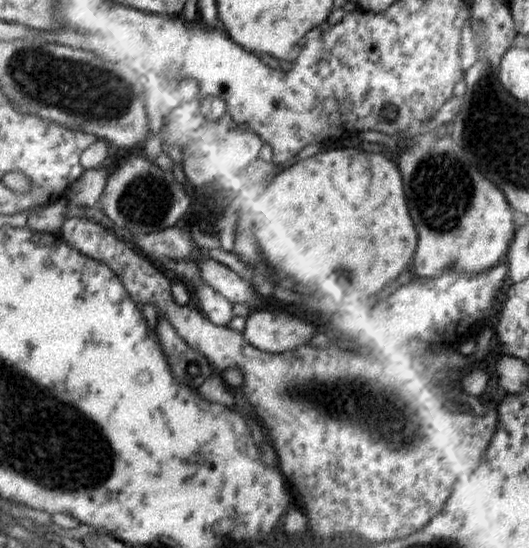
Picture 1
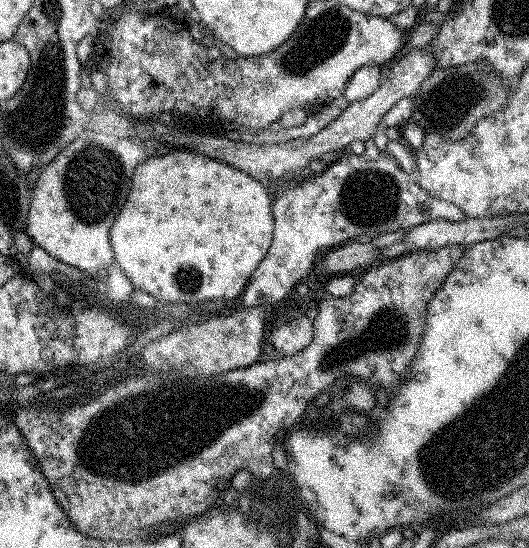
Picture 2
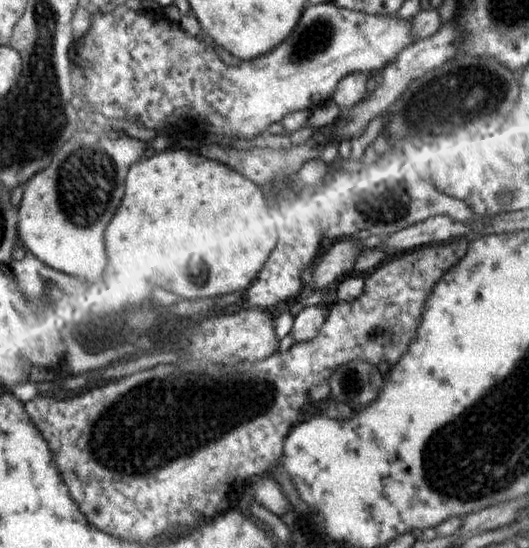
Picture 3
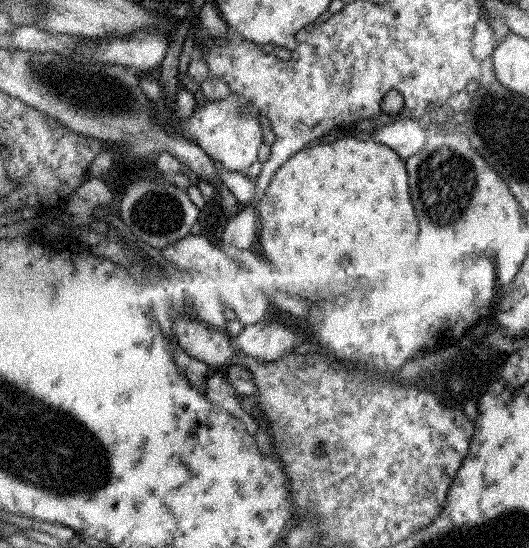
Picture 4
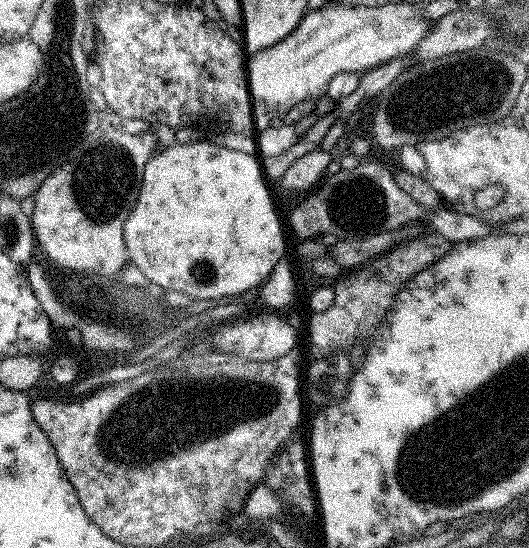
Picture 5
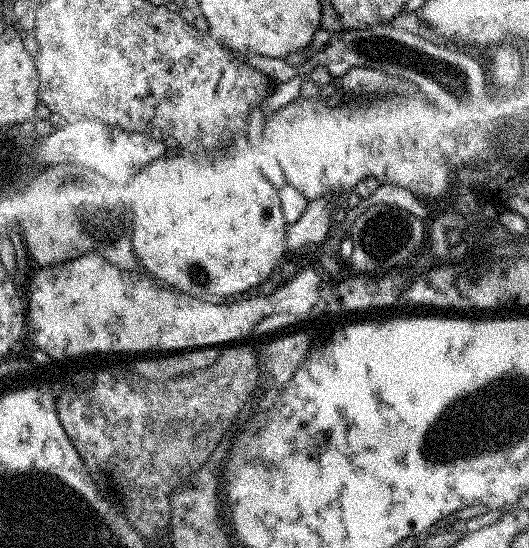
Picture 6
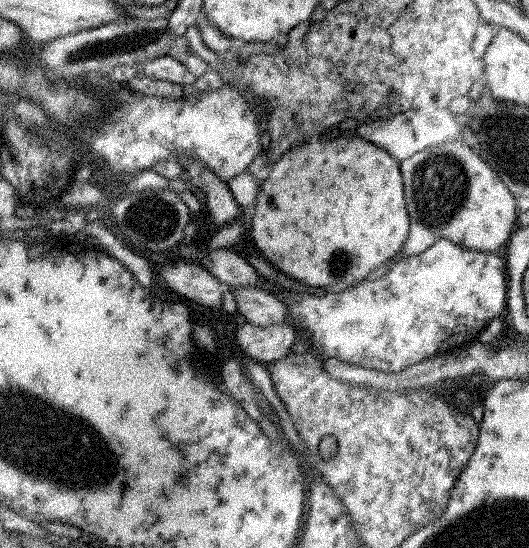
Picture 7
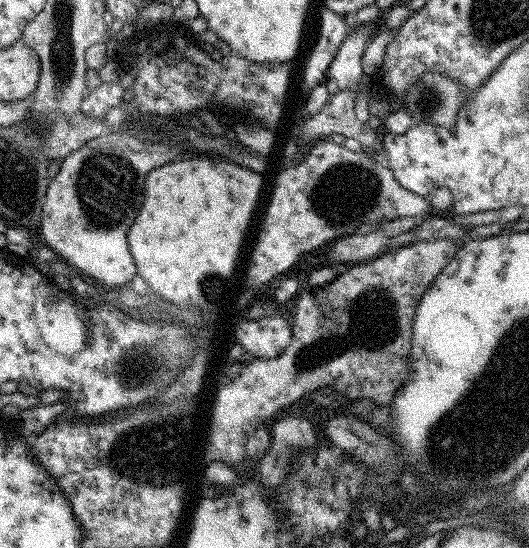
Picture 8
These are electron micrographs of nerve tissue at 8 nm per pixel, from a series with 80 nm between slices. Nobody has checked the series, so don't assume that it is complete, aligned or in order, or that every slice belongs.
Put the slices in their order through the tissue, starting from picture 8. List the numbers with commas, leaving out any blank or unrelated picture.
8, 2, 3, 5, 1, 4, 7, 6

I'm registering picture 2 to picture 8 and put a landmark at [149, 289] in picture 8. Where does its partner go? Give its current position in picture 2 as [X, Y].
[127, 283]

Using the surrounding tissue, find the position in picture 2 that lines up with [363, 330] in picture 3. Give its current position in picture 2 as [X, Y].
[355, 333]

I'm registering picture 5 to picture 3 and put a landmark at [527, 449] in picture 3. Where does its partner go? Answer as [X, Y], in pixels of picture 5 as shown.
[508, 453]

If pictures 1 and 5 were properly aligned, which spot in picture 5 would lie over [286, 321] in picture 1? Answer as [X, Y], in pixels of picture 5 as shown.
[254, 327]

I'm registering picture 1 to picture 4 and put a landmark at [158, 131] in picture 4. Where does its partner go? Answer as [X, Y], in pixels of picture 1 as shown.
[147, 124]

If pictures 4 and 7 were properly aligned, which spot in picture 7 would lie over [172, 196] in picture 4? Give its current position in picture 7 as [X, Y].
[165, 197]

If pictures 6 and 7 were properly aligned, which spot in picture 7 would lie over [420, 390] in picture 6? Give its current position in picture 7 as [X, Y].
[115, 413]

